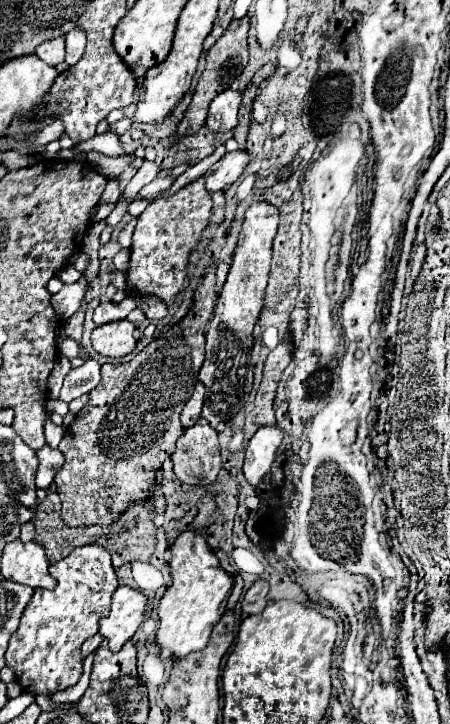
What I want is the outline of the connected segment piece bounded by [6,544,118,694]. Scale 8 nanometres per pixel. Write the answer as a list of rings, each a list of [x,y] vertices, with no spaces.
[[[80,546],[74,548],[64,560],[50,566],[50,574],[58,580],[58,586],[54,590],[38,588],[22,612],[20,626],[10,638],[8,650],[6,650],[6,664],[16,672],[16,680],[22,684],[24,692],[32,694],[50,694],[56,690],[64,690],[68,686],[74,686],[82,674],[82,658],[80,648],[86,638],[94,636],[98,632],[98,620],[102,616],[108,616],[110,612],[110,598],[112,592],[118,588],[116,572],[110,562],[110,554],[102,546]]]

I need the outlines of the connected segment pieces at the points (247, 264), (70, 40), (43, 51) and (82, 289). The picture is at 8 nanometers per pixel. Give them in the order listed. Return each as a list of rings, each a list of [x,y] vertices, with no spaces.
[[[256,202],[256,204],[252,204],[252,206],[246,210],[246,218],[244,218],[244,224],[242,224],[242,232],[240,232],[240,236],[238,236],[238,244],[236,244],[236,250],[234,250],[234,260],[232,260],[230,270],[228,270],[228,278],[226,278],[226,282],[224,282],[220,294],[218,294],[218,302],[216,302],[212,320],[210,320],[208,326],[206,326],[206,360],[204,360],[204,364],[202,364],[200,372],[198,372],[198,380],[206,386],[206,400],[204,400],[202,416],[204,416],[204,418],[212,424],[212,428],[216,428],[216,430],[222,430],[222,428],[218,428],[218,426],[224,424],[226,420],[230,420],[230,418],[246,404],[248,394],[250,394],[250,390],[252,390],[252,378],[254,378],[254,362],[252,362],[252,344],[254,344],[254,338],[252,338],[252,328],[254,328],[254,324],[256,324],[256,320],[258,320],[258,314],[260,314],[262,306],[264,306],[264,290],[266,290],[266,284],[268,284],[270,260],[272,260],[272,240],[274,240],[276,230],[278,230],[278,220],[280,220],[280,212],[278,212],[278,208],[276,208],[274,204],[270,204],[270,202]]]
[[[72,28],[72,32],[68,32],[64,38],[66,38],[66,64],[74,66],[84,54],[86,32],[82,28]]]
[[[52,38],[48,42],[42,42],[36,48],[36,56],[40,60],[44,60],[48,66],[56,66],[60,62],[64,62],[64,38]]]
[[[80,276],[78,282],[66,284],[60,292],[52,295],[51,304],[57,314],[60,314],[64,320],[68,320],[74,312],[80,310],[82,298],[88,292],[88,280],[86,276]]]

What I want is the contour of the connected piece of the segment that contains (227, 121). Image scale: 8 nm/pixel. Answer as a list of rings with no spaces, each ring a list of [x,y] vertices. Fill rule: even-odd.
[[[238,90],[220,92],[210,104],[206,126],[214,134],[224,134],[224,132],[232,130],[236,126],[236,122],[238,122],[236,118],[238,118],[240,102],[242,102],[242,94]]]

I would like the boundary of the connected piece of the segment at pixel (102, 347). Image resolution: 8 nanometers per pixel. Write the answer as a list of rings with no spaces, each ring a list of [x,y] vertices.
[[[128,318],[96,326],[92,332],[92,346],[102,356],[110,356],[110,358],[126,356],[136,346],[134,330],[136,326]]]

